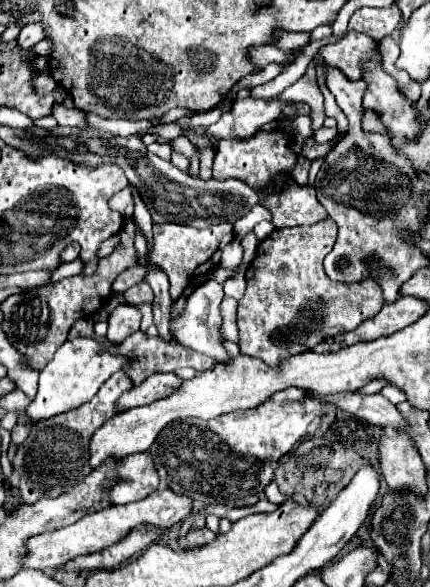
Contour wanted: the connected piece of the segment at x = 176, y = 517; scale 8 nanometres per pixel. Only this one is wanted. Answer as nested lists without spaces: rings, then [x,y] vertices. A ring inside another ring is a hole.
[[[156,490],[154,494],[138,500],[138,502],[130,502],[124,506],[110,506],[98,512],[90,512],[84,518],[80,518],[78,522],[52,530],[52,532],[44,532],[38,536],[32,536],[26,540],[26,556],[22,560],[24,568],[32,568],[32,570],[52,570],[56,566],[62,566],[64,562],[80,556],[80,554],[90,554],[90,552],[98,552],[108,548],[112,542],[118,542],[124,534],[128,534],[132,528],[148,522],[160,528],[170,528],[178,522],[184,522],[186,516],[194,510],[194,500],[184,496],[184,494],[176,494],[172,490]]]

